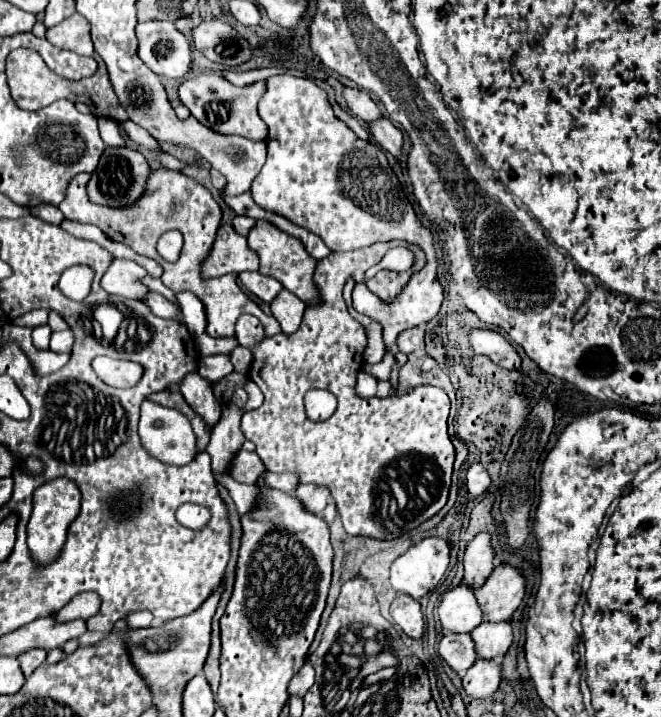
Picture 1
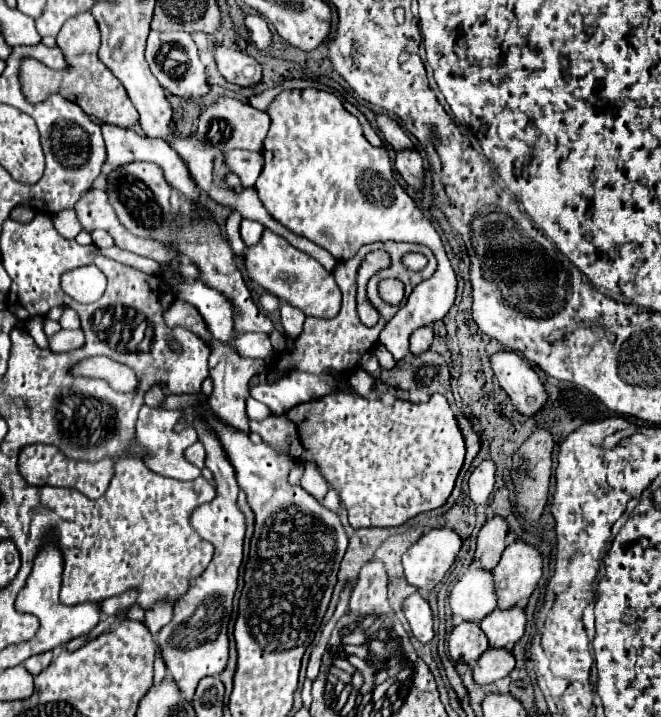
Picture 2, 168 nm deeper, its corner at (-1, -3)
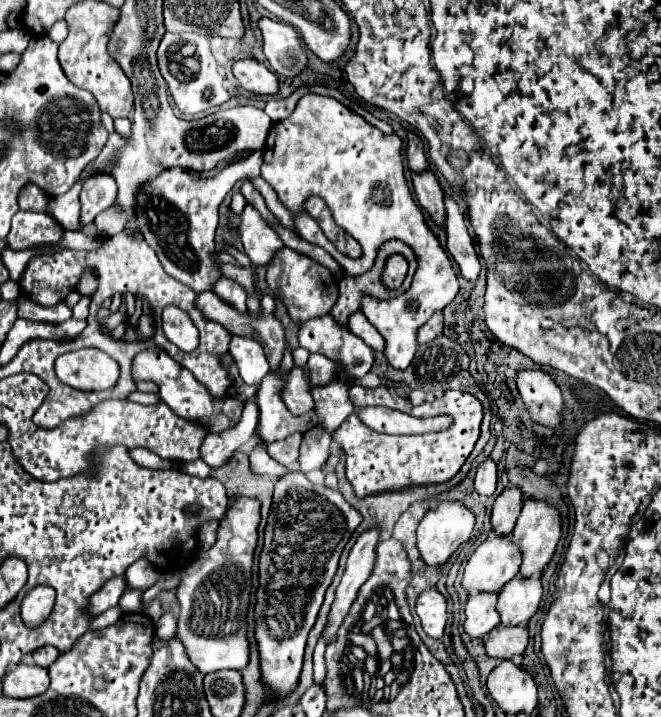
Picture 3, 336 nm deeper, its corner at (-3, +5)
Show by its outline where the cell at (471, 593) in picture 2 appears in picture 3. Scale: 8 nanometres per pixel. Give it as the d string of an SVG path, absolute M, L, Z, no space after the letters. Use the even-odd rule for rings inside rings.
M490 534L468 558L462 586L470 596L476 592L500 592L518 574L520 564L520 548L508 536Z

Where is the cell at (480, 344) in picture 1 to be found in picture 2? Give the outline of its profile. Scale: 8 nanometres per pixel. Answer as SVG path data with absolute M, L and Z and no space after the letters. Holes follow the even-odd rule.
M500 350L490 356L492 370L500 386L508 392L514 408L526 416L538 412L546 402L546 390L530 364L512 350Z

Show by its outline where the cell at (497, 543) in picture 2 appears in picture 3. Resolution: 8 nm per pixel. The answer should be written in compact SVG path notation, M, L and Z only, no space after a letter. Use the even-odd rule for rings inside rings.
M516 486L506 488L496 498L494 510L492 510L492 528L496 530L496 534L500 534L500 536L512 534L512 528L516 524L520 508L522 508L522 500L524 500L524 494Z

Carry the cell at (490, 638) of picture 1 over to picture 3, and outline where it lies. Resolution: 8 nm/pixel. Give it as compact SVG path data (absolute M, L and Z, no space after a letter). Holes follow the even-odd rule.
M514 576L498 594L498 612L502 624L526 624L538 610L542 600L540 578Z

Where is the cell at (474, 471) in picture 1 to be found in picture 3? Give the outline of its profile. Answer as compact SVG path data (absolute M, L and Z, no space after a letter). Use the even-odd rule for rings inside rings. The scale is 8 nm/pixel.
M492 458L484 460L478 470L476 470L476 478L474 478L474 488L480 496L492 496L496 490L496 480L498 480L498 470L496 470L496 462Z

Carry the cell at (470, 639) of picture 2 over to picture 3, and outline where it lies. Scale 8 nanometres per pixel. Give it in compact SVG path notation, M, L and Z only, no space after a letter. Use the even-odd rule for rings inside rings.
M478 592L466 602L466 622L464 630L472 638L484 638L492 628L500 624L500 614L496 610L496 592Z

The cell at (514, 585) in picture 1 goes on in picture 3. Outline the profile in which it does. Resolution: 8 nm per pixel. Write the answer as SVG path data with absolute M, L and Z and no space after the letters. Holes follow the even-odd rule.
M538 498L524 500L524 508L522 508L518 522L514 526L514 532L512 532L512 540L522 548L520 576L540 576L542 574L542 570L548 566L548 562L556 550L560 532L562 532L562 516L554 504L550 504L546 500L538 500Z

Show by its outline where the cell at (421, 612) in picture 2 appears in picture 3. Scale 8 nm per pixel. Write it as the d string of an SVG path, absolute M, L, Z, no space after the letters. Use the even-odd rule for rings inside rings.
M430 588L418 596L416 612L420 616L424 632L430 638L442 638L444 636L444 628L448 622L448 608L446 608L444 596L436 588Z

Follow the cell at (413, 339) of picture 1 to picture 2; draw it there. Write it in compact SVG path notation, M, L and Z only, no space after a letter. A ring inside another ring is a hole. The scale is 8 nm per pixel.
M418 328L418 330L414 330L412 332L412 336L410 336L410 352L412 354L422 354L422 352L426 352L428 348L430 348L430 344L432 344L432 328Z

